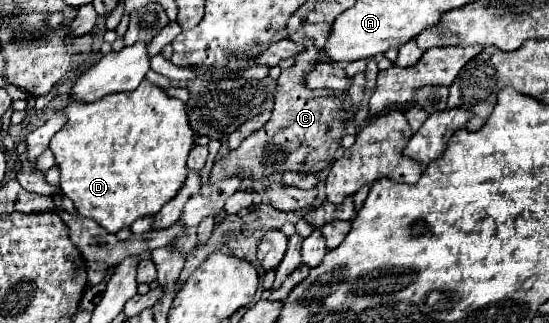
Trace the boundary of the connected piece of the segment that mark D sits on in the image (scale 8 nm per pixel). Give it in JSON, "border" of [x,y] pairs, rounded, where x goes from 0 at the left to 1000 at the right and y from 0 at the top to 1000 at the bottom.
{"border":[[[262,245],[237,288],[204,288],[175,319],[128,313],[113,344],[120,344],[124,381],[95,424],[91,467],[109,523],[109,585],[149,672],[171,678],[197,721],[215,721],[255,672],[284,666],[324,604],[342,542],[339,492],[353,449],[350,393],[328,307],[306,300],[302,282]]]}

